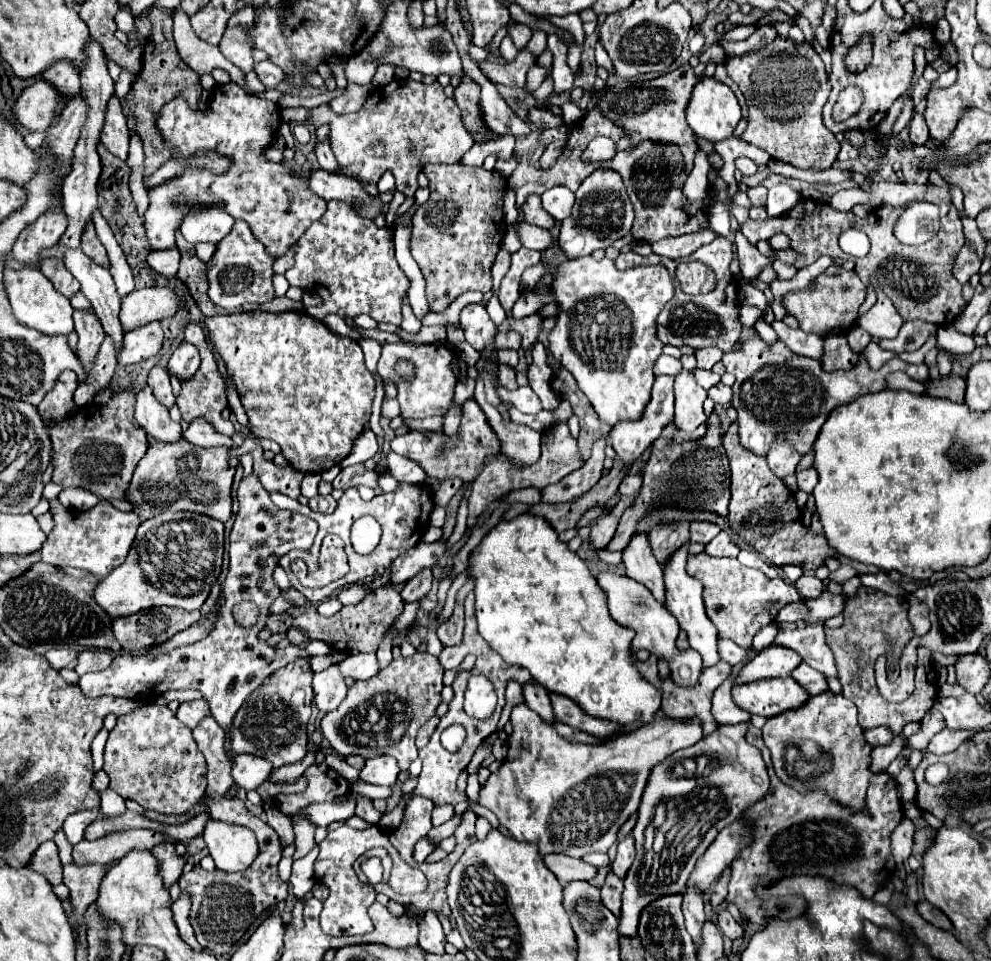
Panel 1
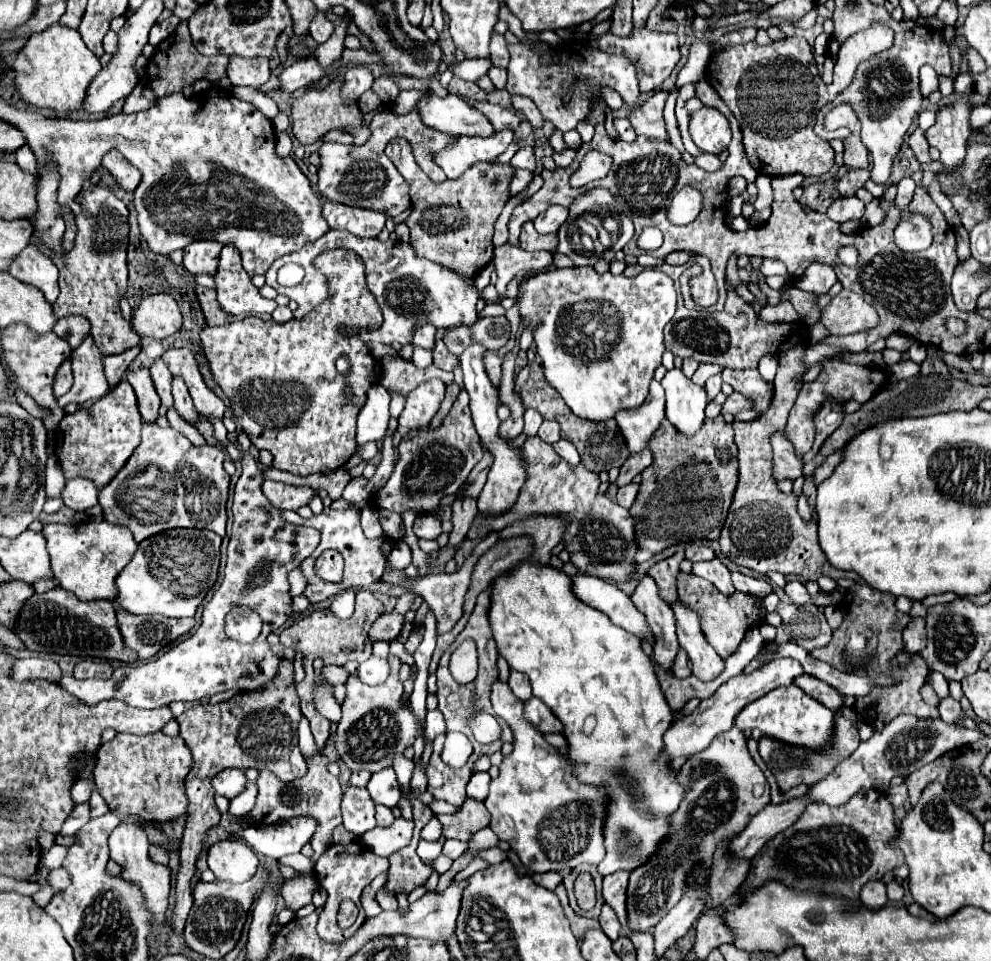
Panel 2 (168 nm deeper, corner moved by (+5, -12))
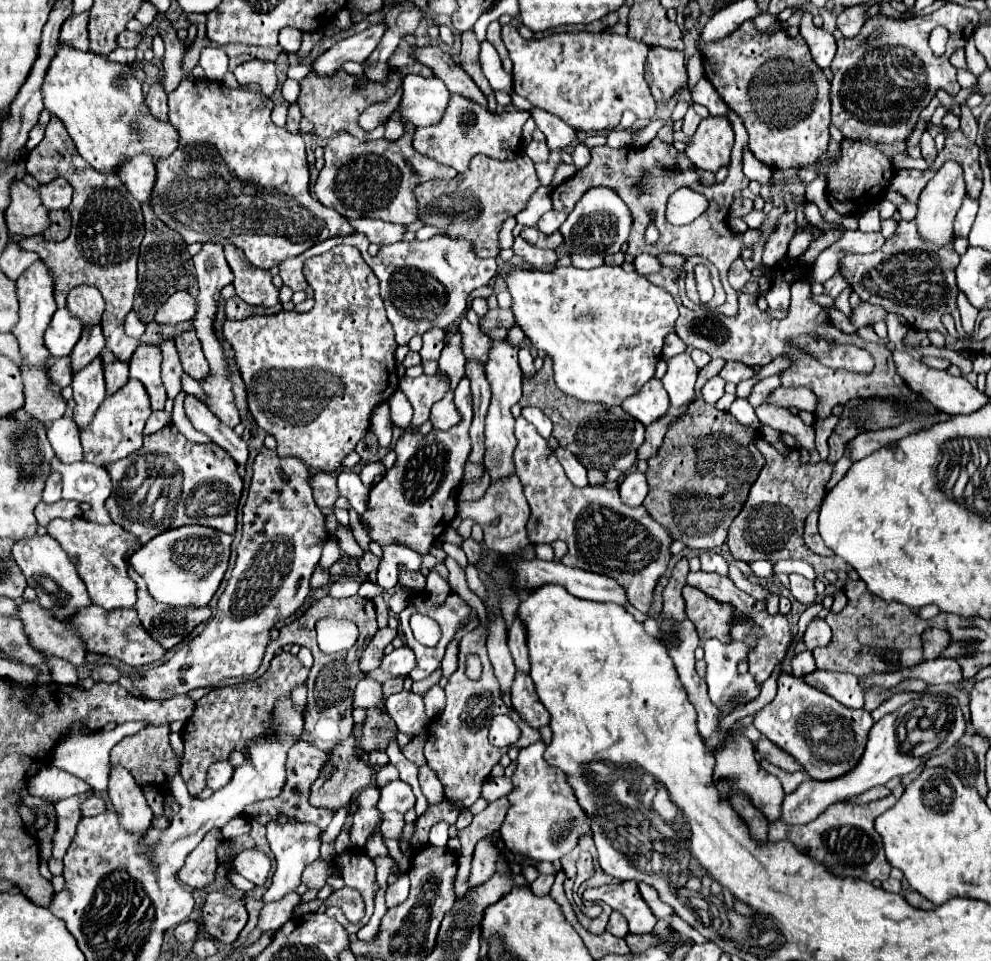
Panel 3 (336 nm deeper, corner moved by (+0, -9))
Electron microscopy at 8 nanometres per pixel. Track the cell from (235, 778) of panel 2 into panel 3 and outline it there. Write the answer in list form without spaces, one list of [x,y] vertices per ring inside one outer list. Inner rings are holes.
[[[227,760],[215,762],[215,764],[209,768],[209,772],[207,772],[207,786],[209,786],[211,790],[223,788],[223,784],[227,784],[227,780],[231,780],[233,772],[235,772],[235,768],[233,768]]]

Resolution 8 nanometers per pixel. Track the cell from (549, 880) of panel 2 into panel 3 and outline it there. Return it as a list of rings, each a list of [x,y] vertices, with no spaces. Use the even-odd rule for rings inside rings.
[[[539,874],[537,880],[531,882],[531,890],[533,890],[537,896],[549,894],[549,890],[551,890],[551,886],[553,886],[553,880],[555,880],[553,874]]]

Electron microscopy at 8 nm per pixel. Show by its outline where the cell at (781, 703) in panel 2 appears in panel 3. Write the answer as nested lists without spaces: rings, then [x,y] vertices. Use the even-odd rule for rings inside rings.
[[[783,672],[779,676],[777,696],[753,714],[753,726],[773,744],[789,752],[811,778],[831,780],[843,776],[857,764],[865,750],[873,718],[867,710],[847,708],[801,678]]]

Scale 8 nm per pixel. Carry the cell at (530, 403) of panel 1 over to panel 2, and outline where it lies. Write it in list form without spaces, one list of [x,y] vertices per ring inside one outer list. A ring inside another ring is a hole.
[[[526,409],[524,411],[524,435],[534,437],[538,433],[538,427],[542,423],[542,415],[534,409]]]

